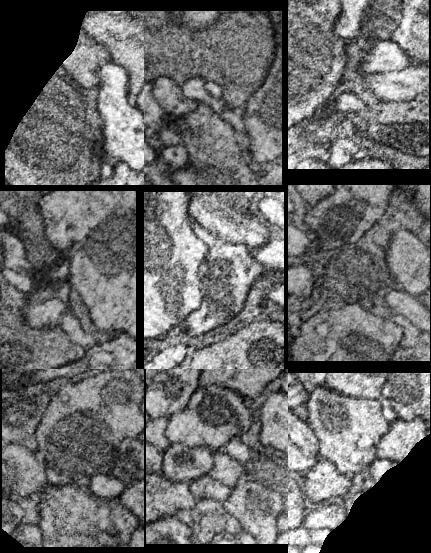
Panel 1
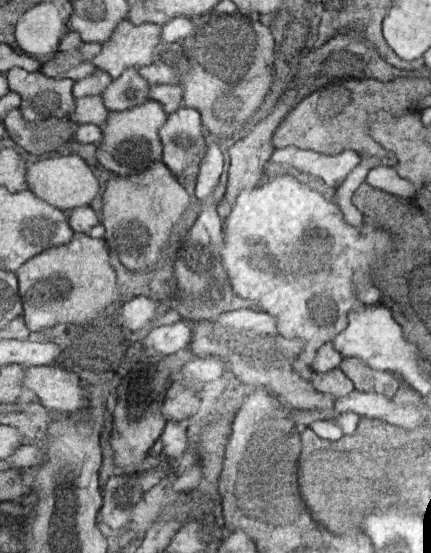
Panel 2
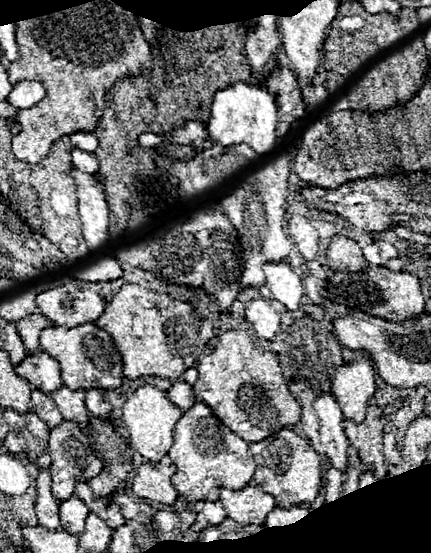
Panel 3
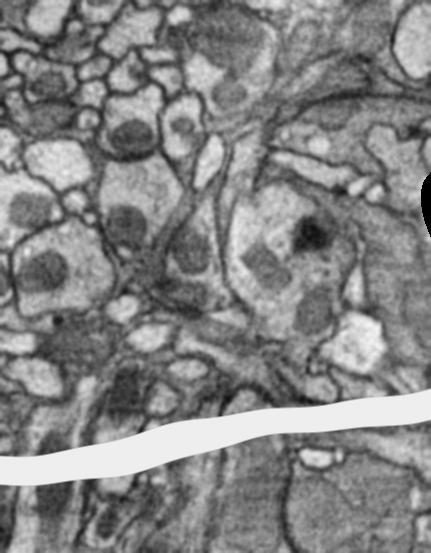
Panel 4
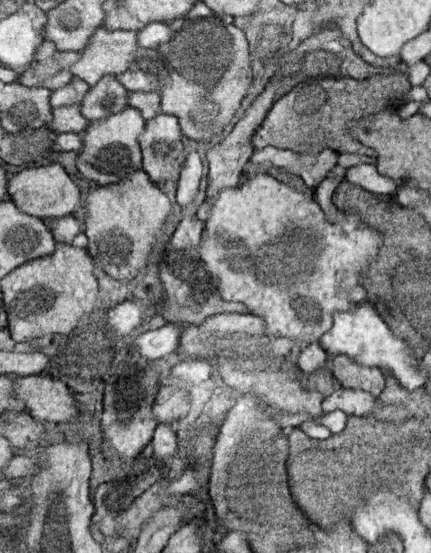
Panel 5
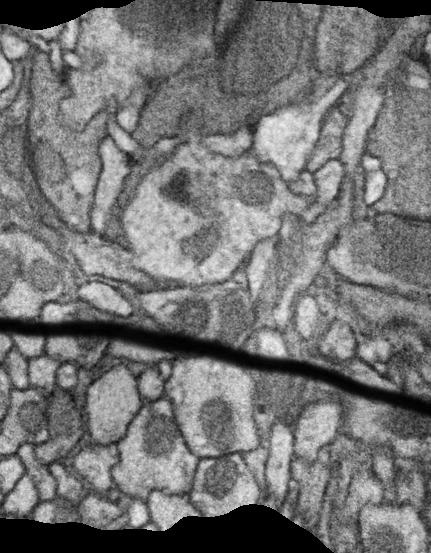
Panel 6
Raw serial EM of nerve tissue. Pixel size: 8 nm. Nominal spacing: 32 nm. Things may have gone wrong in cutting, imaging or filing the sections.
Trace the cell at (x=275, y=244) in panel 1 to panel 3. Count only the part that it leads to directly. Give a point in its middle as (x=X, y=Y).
(x=286, y=284)

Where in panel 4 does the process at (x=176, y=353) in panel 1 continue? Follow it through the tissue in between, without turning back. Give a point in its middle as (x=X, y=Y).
(x=209, y=163)

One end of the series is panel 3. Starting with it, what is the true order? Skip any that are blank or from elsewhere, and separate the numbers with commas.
3, 4, 6, 2, 5, 1

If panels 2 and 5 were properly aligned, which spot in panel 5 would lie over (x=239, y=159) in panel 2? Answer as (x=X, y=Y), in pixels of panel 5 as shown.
(x=218, y=162)

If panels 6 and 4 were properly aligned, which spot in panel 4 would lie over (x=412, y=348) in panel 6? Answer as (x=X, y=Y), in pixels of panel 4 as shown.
(x=161, y=507)

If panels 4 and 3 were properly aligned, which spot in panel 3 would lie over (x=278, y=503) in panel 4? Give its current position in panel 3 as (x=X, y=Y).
(x=377, y=116)

